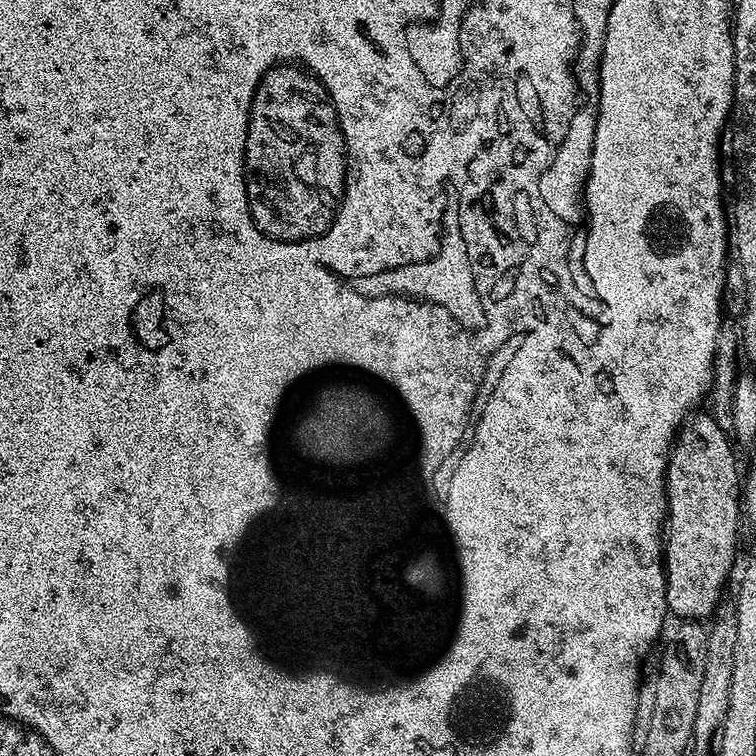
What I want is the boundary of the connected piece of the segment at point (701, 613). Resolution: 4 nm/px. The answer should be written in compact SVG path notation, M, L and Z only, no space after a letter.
M711 414L696 415L689 415L680 425L668 453L668 514L662 555L669 613L680 616L676 618L681 621L704 622L720 607L728 571L736 560L736 539L740 532L742 536L742 472L736 469L725 425Z

